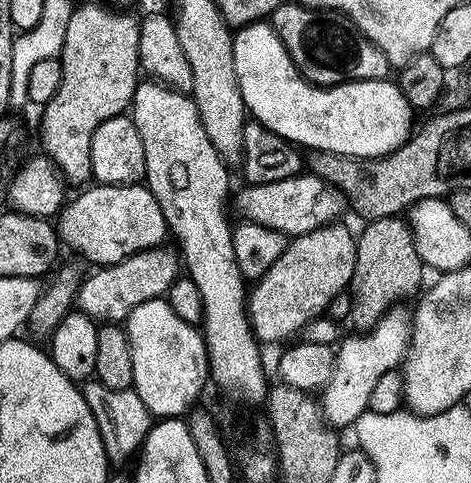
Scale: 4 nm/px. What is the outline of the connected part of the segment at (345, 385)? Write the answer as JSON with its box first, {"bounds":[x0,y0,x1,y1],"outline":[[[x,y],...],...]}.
{"bounds":[321,306,412,430],"outline":[[[396,306],[386,312],[377,323],[362,334],[351,334],[334,349],[335,365],[327,384],[321,389],[321,407],[327,423],[336,430],[350,429],[357,417],[369,409],[369,394],[381,378],[381,374],[396,371],[407,355],[407,345],[411,342],[412,317]]]}

